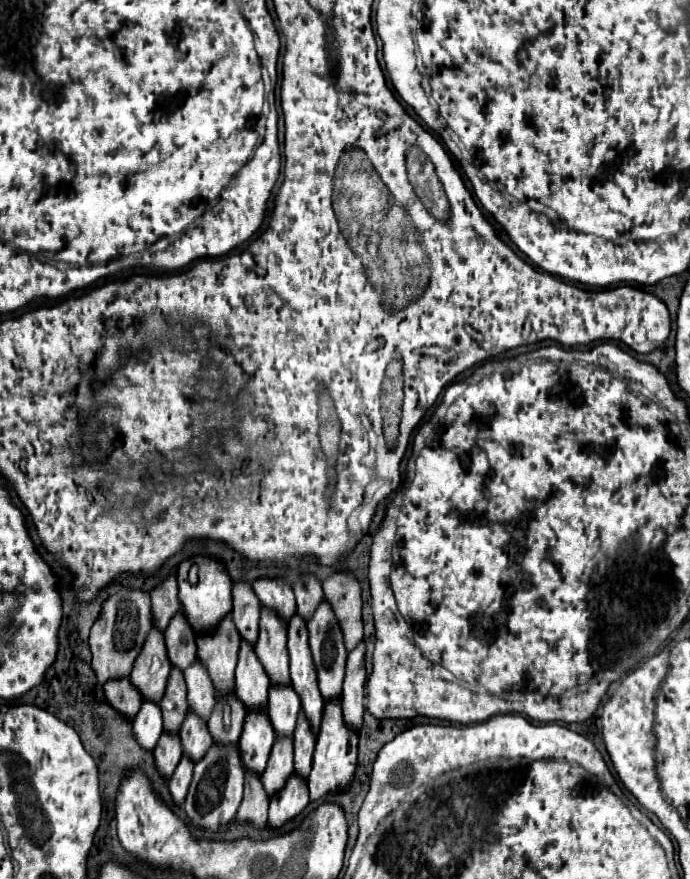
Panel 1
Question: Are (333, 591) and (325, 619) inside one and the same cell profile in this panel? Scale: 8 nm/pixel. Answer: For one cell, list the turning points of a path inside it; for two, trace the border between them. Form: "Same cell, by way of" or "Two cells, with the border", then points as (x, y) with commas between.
Two cells, with the border (325, 600), (331, 605), (332, 611), (336, 614), (336, 619), (344, 636), (344, 647), (349, 652)

